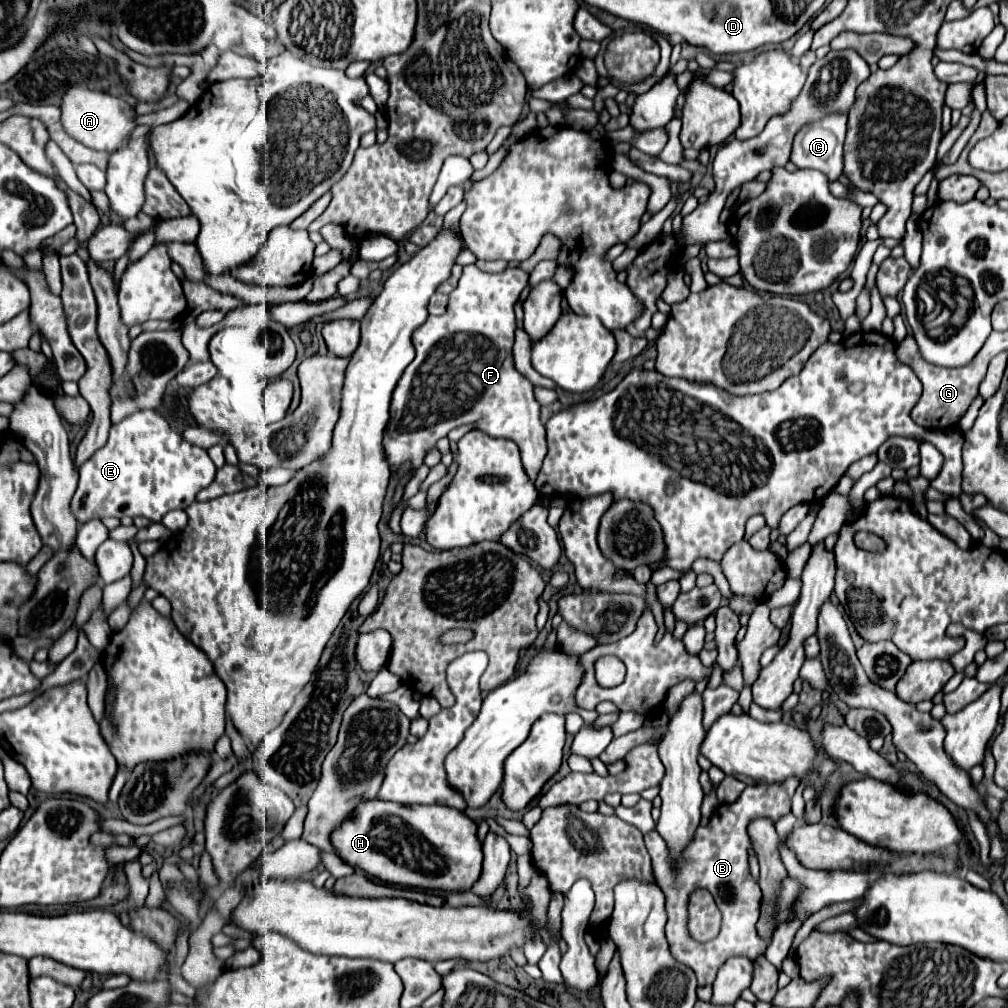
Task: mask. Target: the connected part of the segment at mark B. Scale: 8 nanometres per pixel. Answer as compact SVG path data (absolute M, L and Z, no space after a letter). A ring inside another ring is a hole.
M787 779L785 783L771 783L771 785L747 785L741 797L731 805L721 805L709 825L697 827L693 843L681 853L681 857L671 859L667 855L667 843L657 833L651 831L645 835L647 851L653 859L653 873L657 877L657 885L665 893L665 907L667 907L667 939L671 945L671 953L677 961L691 967L697 975L701 985L701 975L717 975L717 969L735 955L745 955L747 959L757 959L765 953L767 943L757 935L755 923L759 915L759 901L761 889L749 873L747 857L751 849L751 839L747 835L747 823L755 817L769 817L777 821L779 817L791 811L791 797L799 785L799 779ZM697 887L707 889L721 915L721 931L709 943L697 943L687 935L687 899L689 893Z

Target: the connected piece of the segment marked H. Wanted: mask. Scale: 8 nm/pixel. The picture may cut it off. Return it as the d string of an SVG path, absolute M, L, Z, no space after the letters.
M371 799L369 803L361 803L349 815L349 821L335 827L329 841L333 843L335 855L347 865L401 887L463 891L471 889L481 875L483 851L477 841L477 825L453 807L409 807Z

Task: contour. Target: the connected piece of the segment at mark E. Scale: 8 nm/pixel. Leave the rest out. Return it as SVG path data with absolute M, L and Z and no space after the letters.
M137 411L115 423L105 447L79 467L79 487L71 501L77 525L103 517L147 517L161 521L173 509L185 509L215 479L217 467L207 451L187 443L157 411Z

